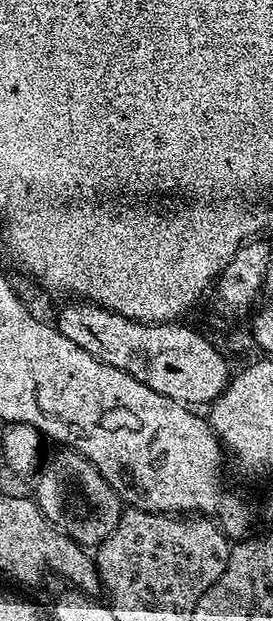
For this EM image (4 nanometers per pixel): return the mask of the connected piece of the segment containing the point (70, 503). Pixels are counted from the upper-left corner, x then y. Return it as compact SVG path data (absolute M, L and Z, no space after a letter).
M60 450L60 453L48 465L46 464L43 465L44 473L43 468L39 473L40 481L37 482L34 493L34 499L45 518L81 546L98 546L103 540L110 538L120 525L122 501L120 495L106 482L106 478L102 478L100 471L80 452L71 450Z

